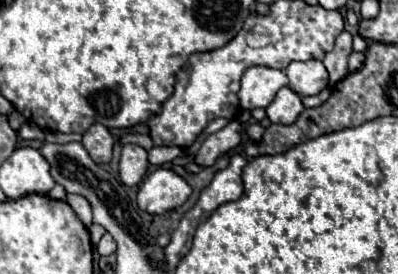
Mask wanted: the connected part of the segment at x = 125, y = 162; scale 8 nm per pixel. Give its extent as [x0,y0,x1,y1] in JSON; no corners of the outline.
[119,144,149,186]

